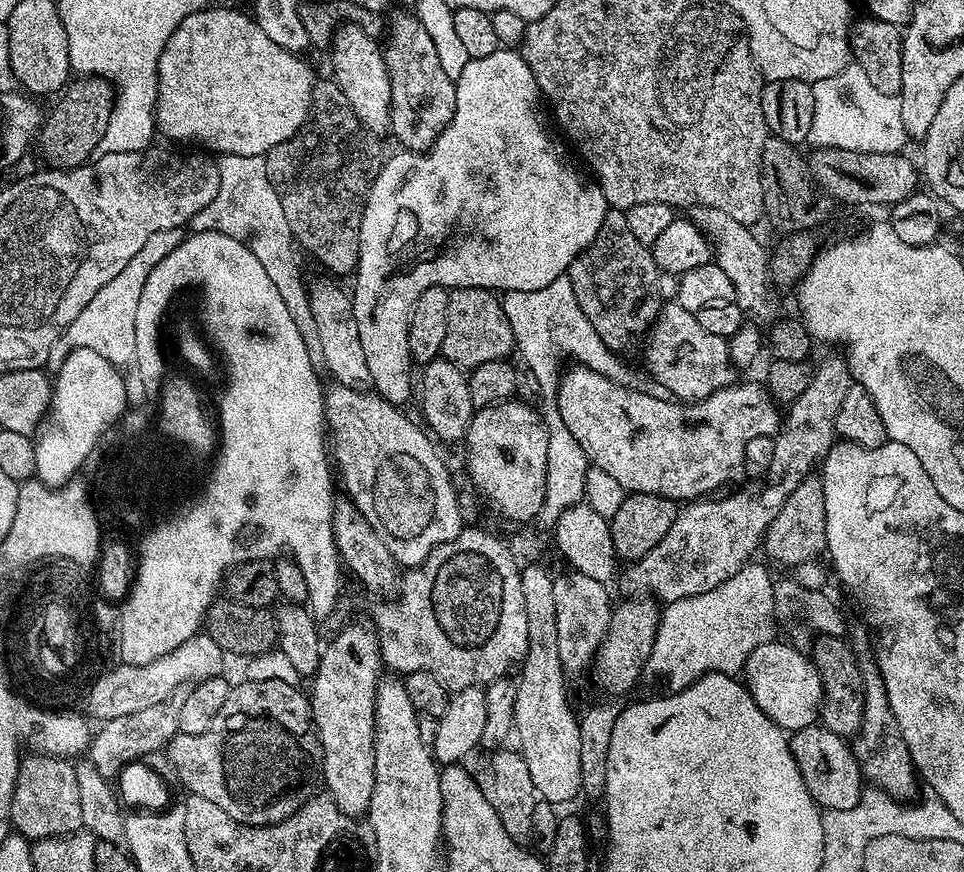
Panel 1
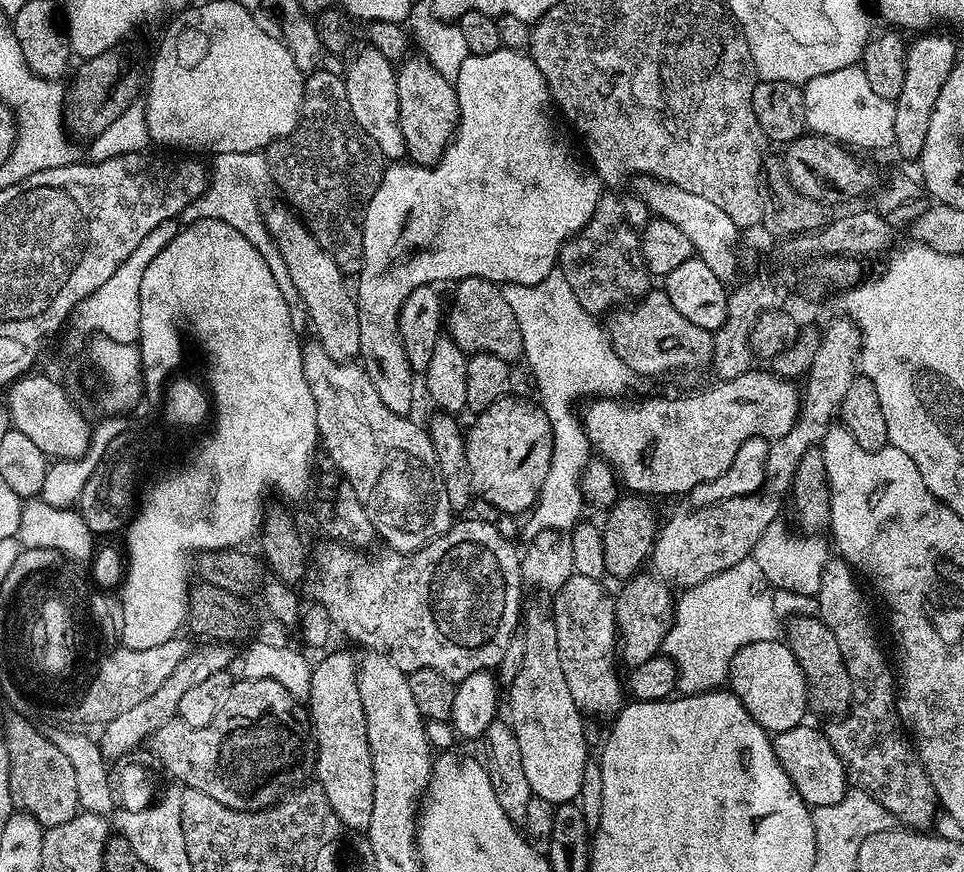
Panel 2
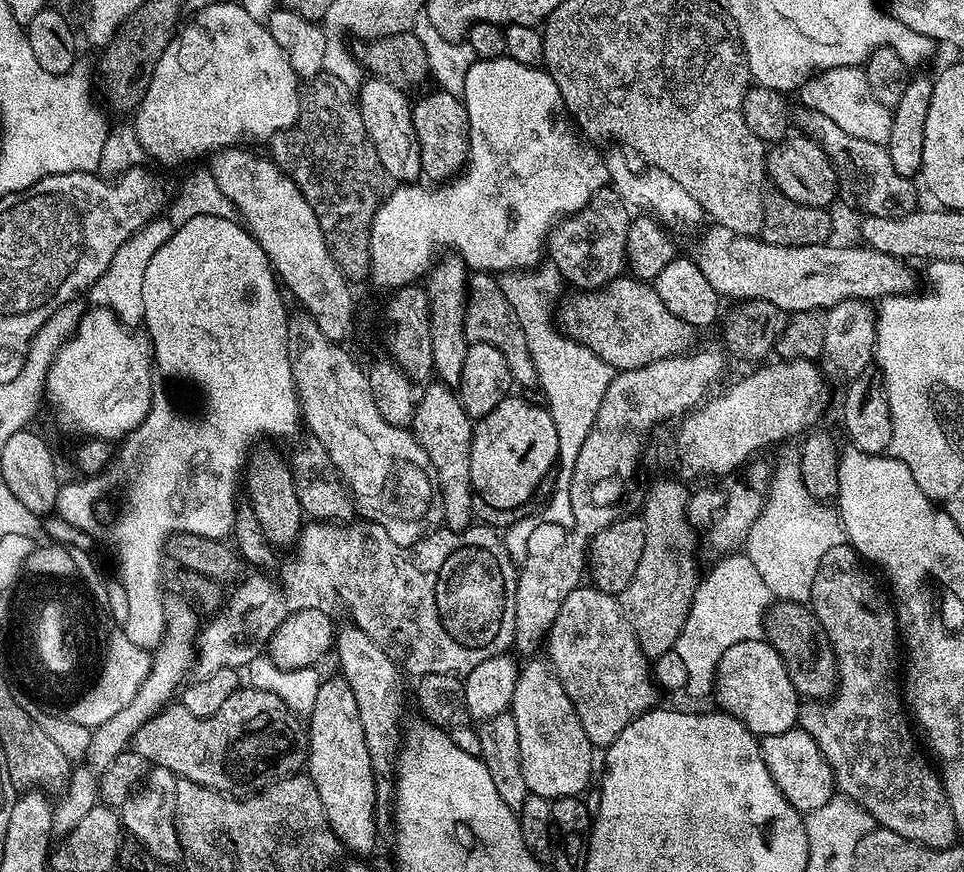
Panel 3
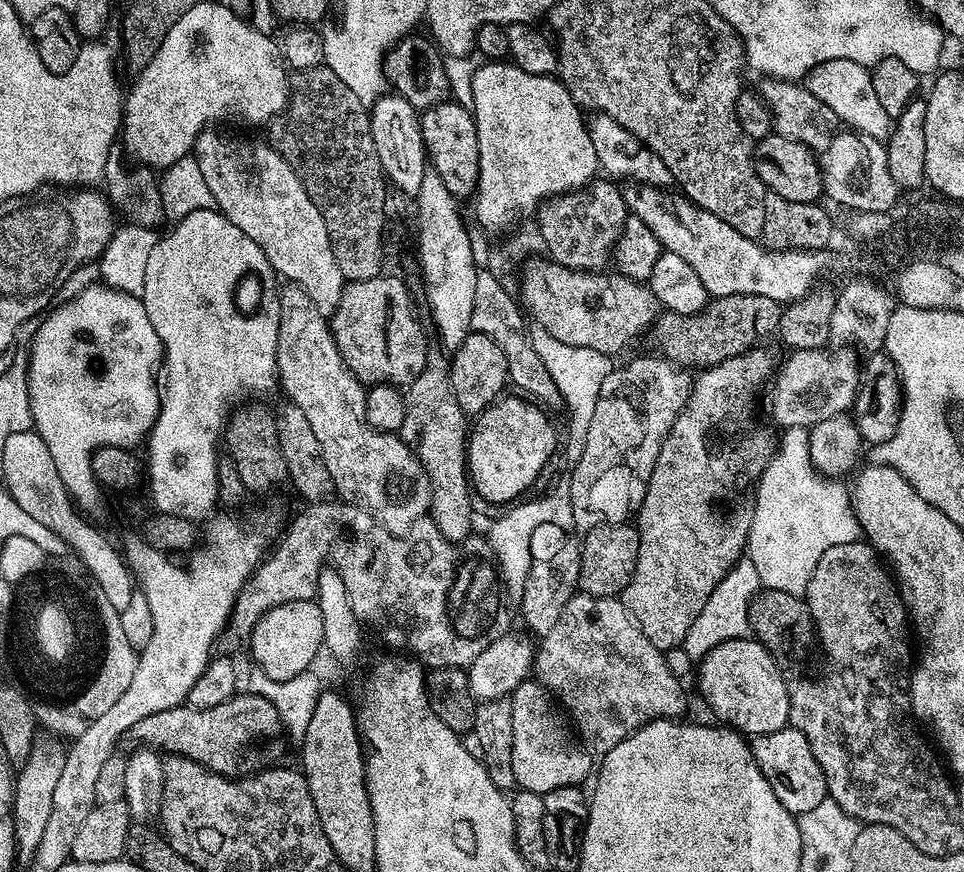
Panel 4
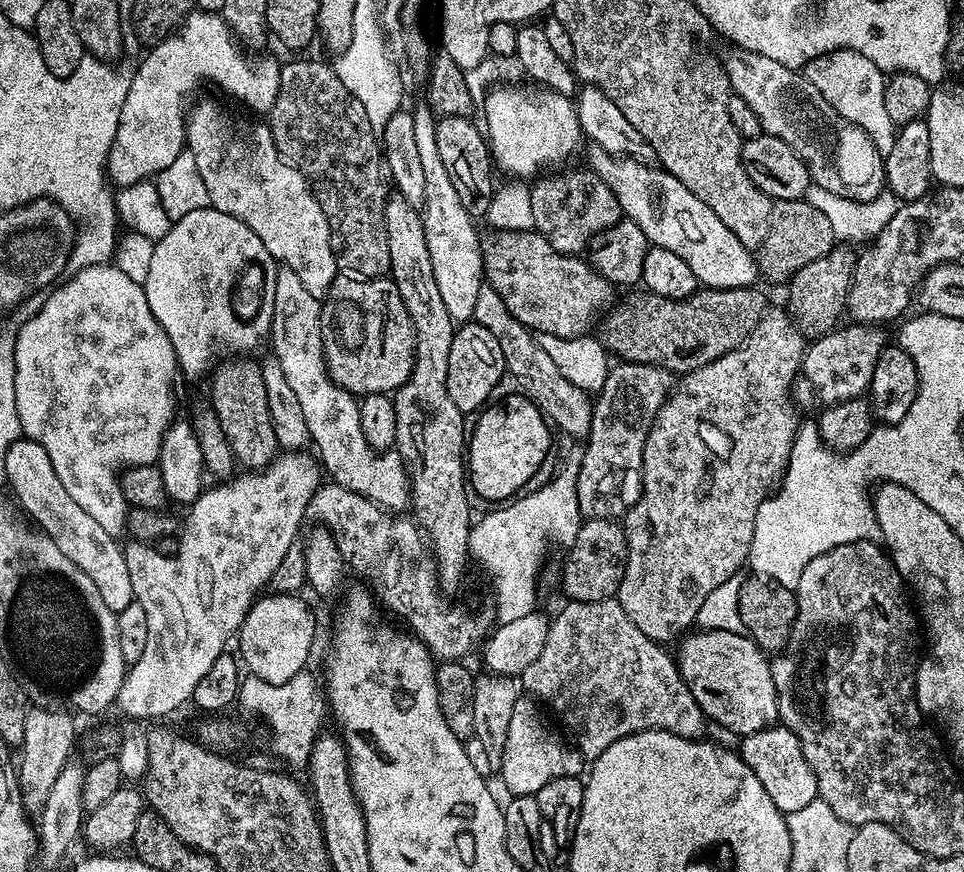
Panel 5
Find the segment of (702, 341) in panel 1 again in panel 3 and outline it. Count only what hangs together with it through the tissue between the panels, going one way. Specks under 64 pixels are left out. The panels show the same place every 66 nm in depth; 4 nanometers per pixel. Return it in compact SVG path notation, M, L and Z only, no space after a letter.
M625 274L602 288L576 290L571 294L573 296L568 301L565 299L558 308L563 331L598 354L598 358L617 373L647 366L658 359L682 356L692 348L694 329L666 310L651 283Z

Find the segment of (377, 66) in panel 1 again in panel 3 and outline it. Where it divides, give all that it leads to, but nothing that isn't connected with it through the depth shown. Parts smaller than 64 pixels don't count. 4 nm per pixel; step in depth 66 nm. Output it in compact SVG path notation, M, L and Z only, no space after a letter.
M368 78L358 88L358 103L362 114L362 126L378 150L378 158L384 167L385 177L396 179L396 182L416 182L421 179L420 151L418 138L414 134L412 122L412 104L399 88L390 86L390 82L379 78Z

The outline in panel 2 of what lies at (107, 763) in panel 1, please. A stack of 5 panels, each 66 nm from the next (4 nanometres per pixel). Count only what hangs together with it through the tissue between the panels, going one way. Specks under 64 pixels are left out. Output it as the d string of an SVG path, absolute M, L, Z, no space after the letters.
M204 642L201 644L202 646L197 650L196 656L194 652L194 654L190 654L181 660L178 667L174 670L174 674L170 674L170 678L166 678L166 682L162 682L162 686L158 690L154 690L154 694L150 694L150 698L146 698L146 702L126 710L126 714L118 714L118 718L114 718L99 729L98 743L105 760L115 762L115 760L121 759L120 761L123 761L125 757L137 751L143 745L140 744L143 740L144 743L151 741L152 736L158 729L167 720L176 716L178 702L182 702L182 697L194 685L206 678L210 678L210 674L223 672L233 667L231 665L231 650L233 649L227 643Z

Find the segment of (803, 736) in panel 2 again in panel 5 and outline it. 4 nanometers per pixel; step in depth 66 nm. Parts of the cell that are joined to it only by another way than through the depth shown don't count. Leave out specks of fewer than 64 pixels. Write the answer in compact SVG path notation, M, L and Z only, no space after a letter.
M783 726L758 730L743 737L739 744L738 751L746 766L754 770L754 778L762 782L766 794L770 794L770 802L774 802L780 812L787 814L802 810L802 806L818 799L814 770L810 770L810 762L806 762L806 754L802 754L802 746L791 730Z

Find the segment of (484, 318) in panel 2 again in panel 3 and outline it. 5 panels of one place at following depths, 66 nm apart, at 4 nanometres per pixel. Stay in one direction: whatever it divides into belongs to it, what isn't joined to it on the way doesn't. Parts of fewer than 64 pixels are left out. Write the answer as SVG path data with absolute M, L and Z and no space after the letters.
M489 272L471 273L468 279L468 296L464 307L464 336L469 343L492 344L502 352L506 358L507 369L510 370L515 385L534 388L538 384L537 370L530 359L529 347L526 343L526 334L518 314L502 293L499 279Z

